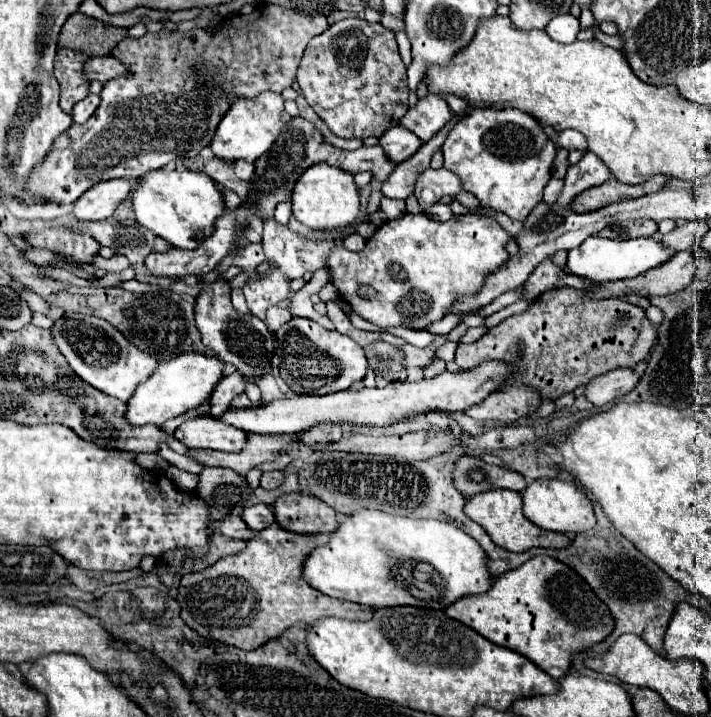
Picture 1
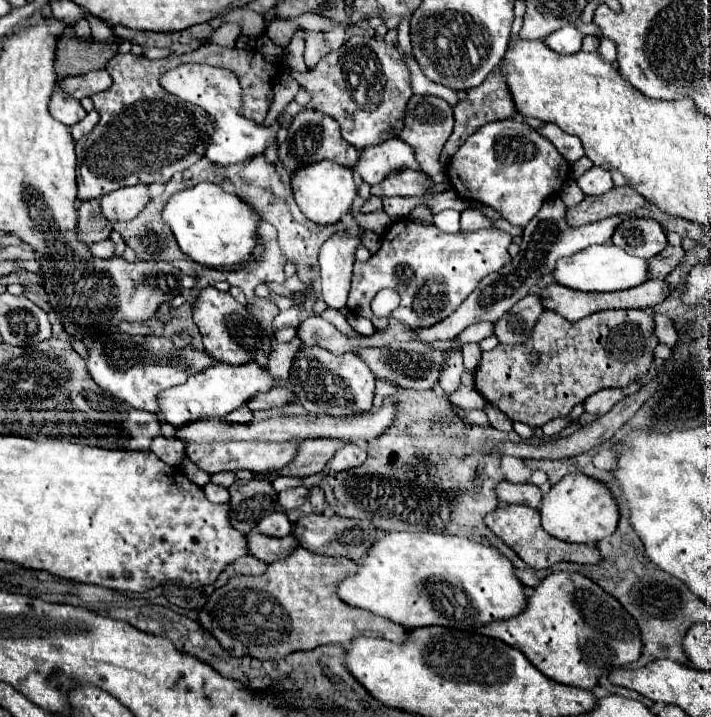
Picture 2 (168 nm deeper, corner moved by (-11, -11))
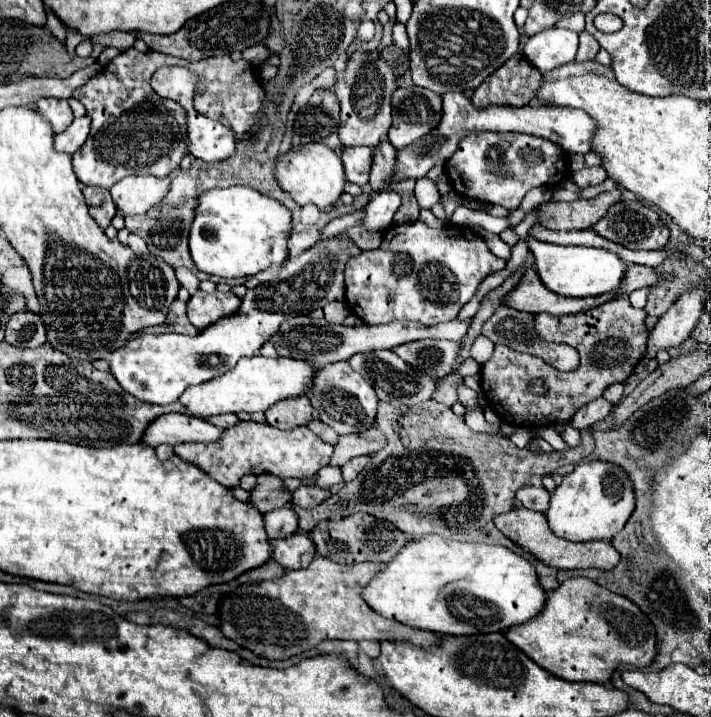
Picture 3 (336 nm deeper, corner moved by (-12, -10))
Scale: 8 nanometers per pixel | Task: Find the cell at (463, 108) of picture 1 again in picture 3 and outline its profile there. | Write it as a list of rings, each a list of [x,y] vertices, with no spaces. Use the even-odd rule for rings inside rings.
[[[395,24],[395,28],[393,28],[393,42],[405,52],[405,54],[409,54],[409,40],[407,40],[407,32],[405,32],[405,26],[403,24]]]

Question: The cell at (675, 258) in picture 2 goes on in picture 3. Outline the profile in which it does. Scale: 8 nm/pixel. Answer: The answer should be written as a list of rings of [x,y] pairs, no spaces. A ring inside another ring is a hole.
[[[631,264],[625,272],[625,280],[621,282],[621,292],[623,294],[631,294],[633,290],[637,288],[643,288],[643,286],[653,286],[661,280],[661,274],[651,268],[651,266],[643,266],[643,264]]]

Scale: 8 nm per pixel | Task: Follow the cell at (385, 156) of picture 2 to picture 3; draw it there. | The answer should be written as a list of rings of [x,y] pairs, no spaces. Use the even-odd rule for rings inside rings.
[[[369,146],[345,148],[345,152],[341,154],[341,160],[343,160],[345,176],[347,176],[349,182],[359,184],[359,186],[369,184],[373,154],[375,154],[375,148],[369,148]]]

